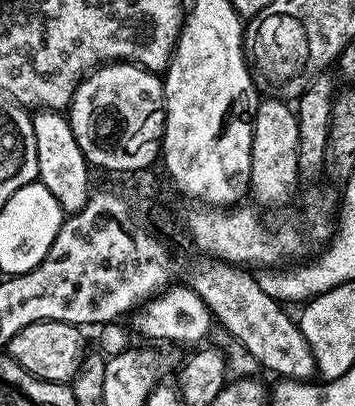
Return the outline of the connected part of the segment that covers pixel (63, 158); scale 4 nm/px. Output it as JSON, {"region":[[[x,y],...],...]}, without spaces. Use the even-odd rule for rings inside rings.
{"region":[[[41,109],[32,112],[31,122],[33,135],[37,139],[38,180],[42,181],[45,187],[49,187],[49,191],[53,191],[64,214],[76,213],[81,207],[85,207],[87,202],[89,196],[87,180],[90,179],[92,170],[88,166],[87,156],[81,151],[73,135],[71,122],[57,109]]]}

